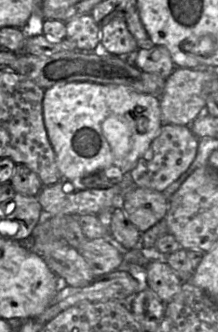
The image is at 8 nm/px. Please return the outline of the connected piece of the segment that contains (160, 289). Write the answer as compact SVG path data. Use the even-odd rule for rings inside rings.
M153 258L147 266L147 285L163 302L168 303L181 289L183 281L165 258Z

